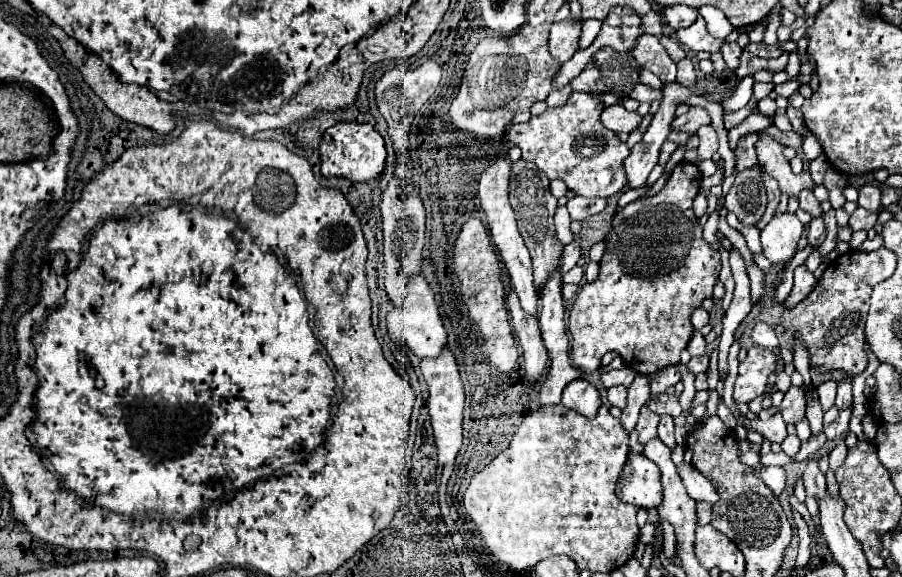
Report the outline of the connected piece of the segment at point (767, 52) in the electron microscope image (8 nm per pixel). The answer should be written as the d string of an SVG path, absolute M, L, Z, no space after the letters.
M748 43L744 51L750 51L750 53L758 55L758 57L778 57L778 55L782 53L782 49L778 49L776 45L768 47L768 45L764 45L764 43Z

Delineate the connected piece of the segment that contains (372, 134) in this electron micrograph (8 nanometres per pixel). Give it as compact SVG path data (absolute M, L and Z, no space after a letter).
M340 121L326 129L320 143L320 155L322 155L322 175L324 177L348 177L352 181L368 181L380 177L384 169L386 149L382 135L370 125L370 123L358 123L358 121Z

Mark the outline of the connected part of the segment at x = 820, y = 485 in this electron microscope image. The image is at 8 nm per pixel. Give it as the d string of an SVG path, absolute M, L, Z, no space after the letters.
M810 459L802 479L804 479L804 487L806 487L806 495L808 497L822 499L826 495L826 479L824 479L824 475L818 469L818 463L814 459Z

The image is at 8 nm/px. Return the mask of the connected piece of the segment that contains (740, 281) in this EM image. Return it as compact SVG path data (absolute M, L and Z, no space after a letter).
M736 249L730 251L730 267L732 267L732 275L736 281L736 289L734 289L734 299L732 305L726 311L724 317L724 325L722 325L722 335L720 335L720 353L718 353L718 367L720 367L720 375L726 377L728 365L726 365L726 357L728 357L728 349L734 343L734 331L740 325L740 321L748 315L748 311L752 309L750 303L750 281L746 275L746 265L740 257L740 253Z

